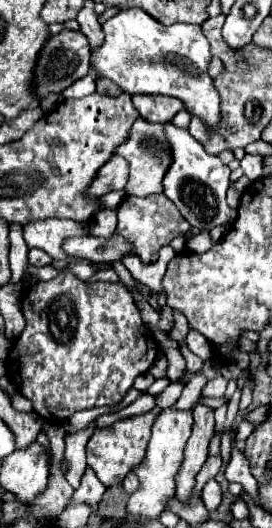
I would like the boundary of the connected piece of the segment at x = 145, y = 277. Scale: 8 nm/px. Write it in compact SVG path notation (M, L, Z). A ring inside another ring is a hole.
M165 246L159 250L159 258L155 264L147 266L143 264L139 258L121 258L121 262L127 266L127 270L133 274L135 280L139 280L141 284L149 286L159 298L157 298L158 305L164 308L166 305L167 294L163 288L163 274L167 270L169 260L175 258L175 252L171 246Z

